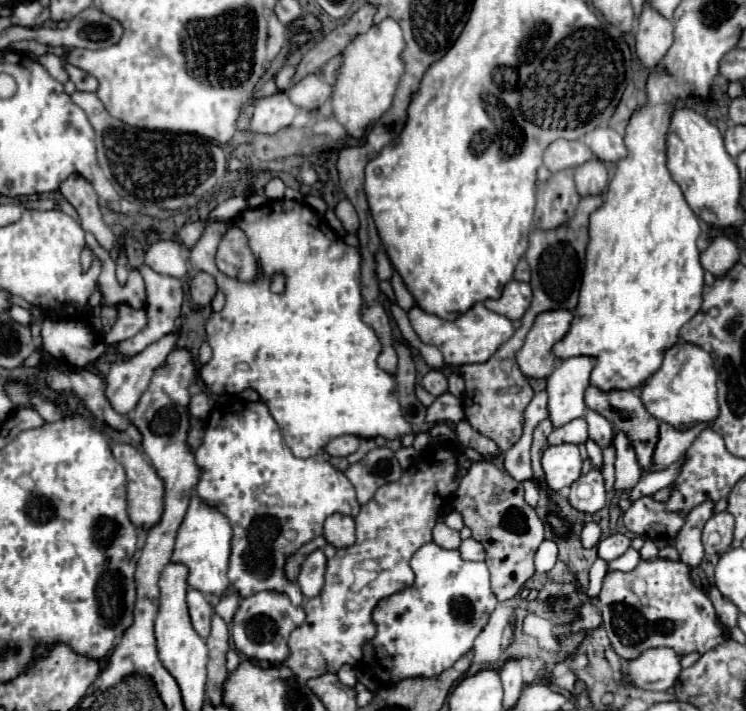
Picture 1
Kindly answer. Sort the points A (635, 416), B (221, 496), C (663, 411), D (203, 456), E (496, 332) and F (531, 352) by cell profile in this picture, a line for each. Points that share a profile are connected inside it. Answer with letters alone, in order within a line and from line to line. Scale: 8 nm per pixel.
A
B D
C
E
F

